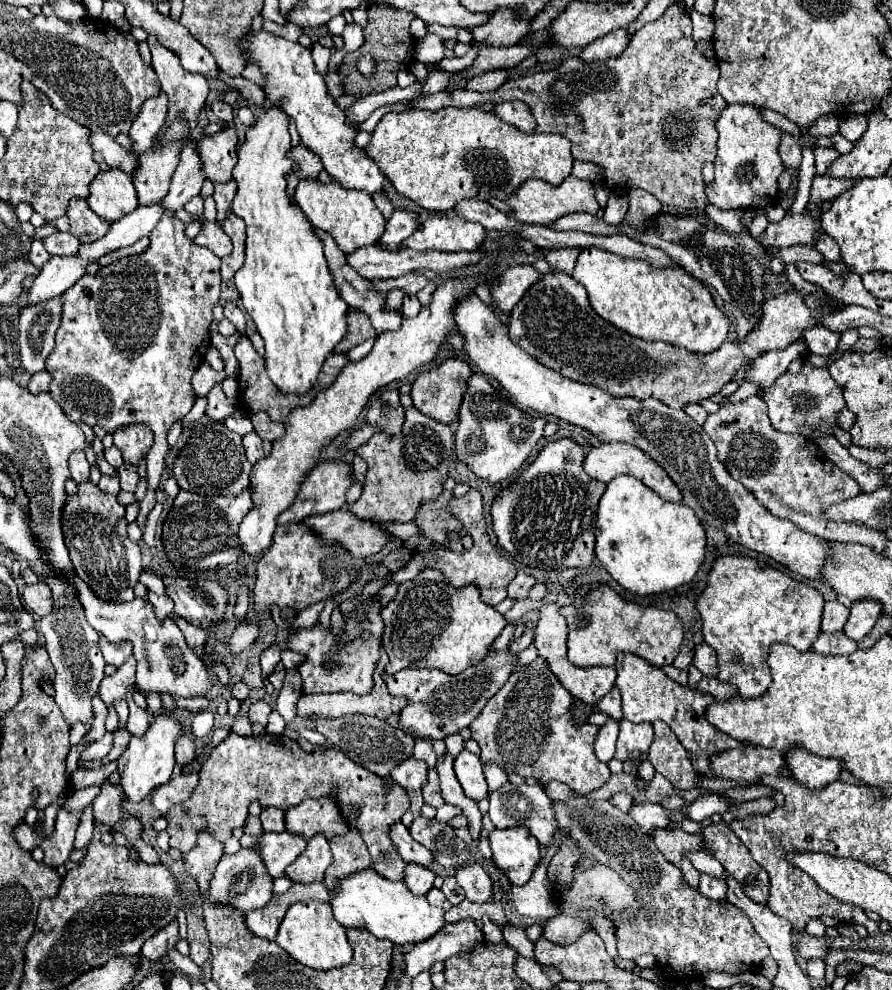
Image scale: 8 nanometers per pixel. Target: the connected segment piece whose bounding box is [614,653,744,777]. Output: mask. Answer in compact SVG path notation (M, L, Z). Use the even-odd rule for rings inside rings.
M618 653L614 669L618 673L616 687L622 693L622 717L632 723L654 723L656 719L668 723L670 729L676 733L678 741L688 751L690 761L700 775L712 777L712 755L744 747L744 743L728 737L726 733L720 733L714 725L708 723L706 709L714 703L714 697L710 693L692 691L690 687L672 681L660 667L654 667L632 653Z

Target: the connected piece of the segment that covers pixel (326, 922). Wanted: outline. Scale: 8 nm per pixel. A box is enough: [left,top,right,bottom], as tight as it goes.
[276,901,354,971]

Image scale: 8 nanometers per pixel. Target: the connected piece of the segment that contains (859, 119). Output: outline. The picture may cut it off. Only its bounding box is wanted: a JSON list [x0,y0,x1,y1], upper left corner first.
[840,115,868,142]

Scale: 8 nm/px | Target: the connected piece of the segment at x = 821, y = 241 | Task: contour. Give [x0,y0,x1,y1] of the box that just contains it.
[814,235,840,263]

